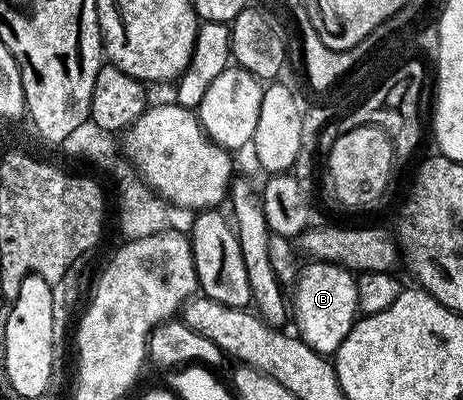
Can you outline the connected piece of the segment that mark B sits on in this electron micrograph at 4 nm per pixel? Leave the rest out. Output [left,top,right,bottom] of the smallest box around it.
[291,260,359,356]

